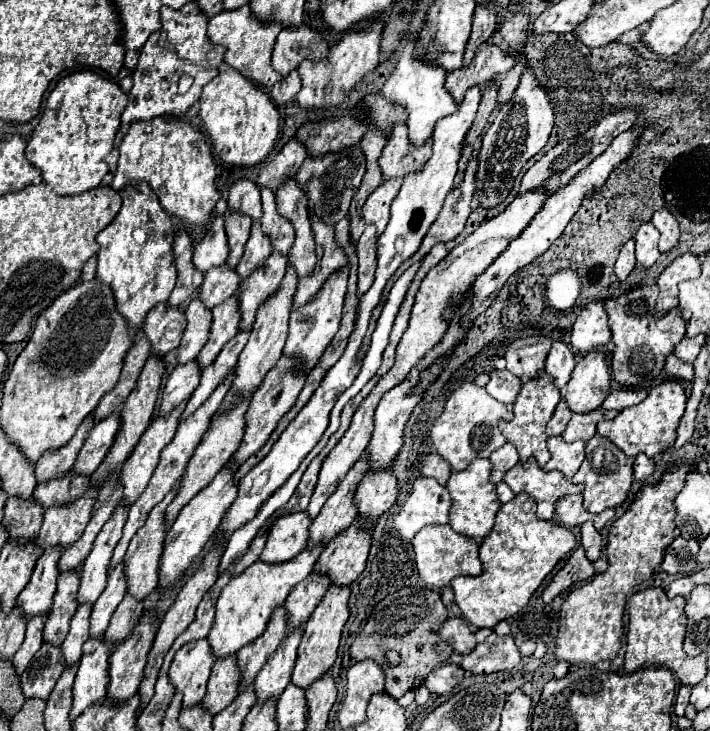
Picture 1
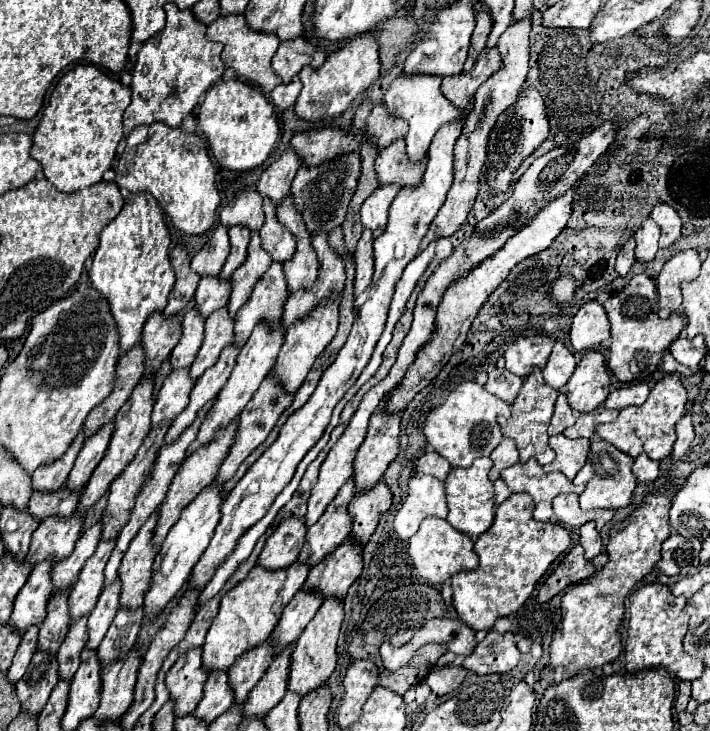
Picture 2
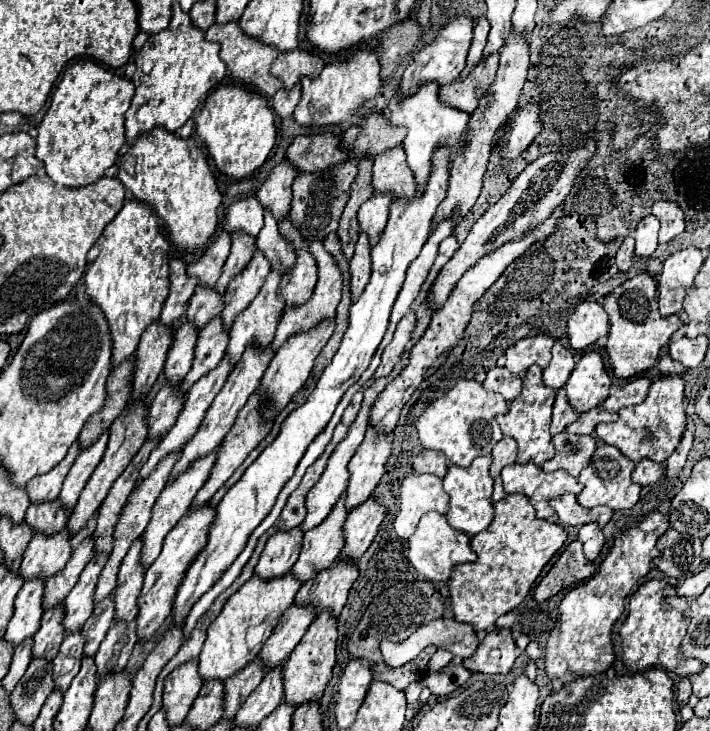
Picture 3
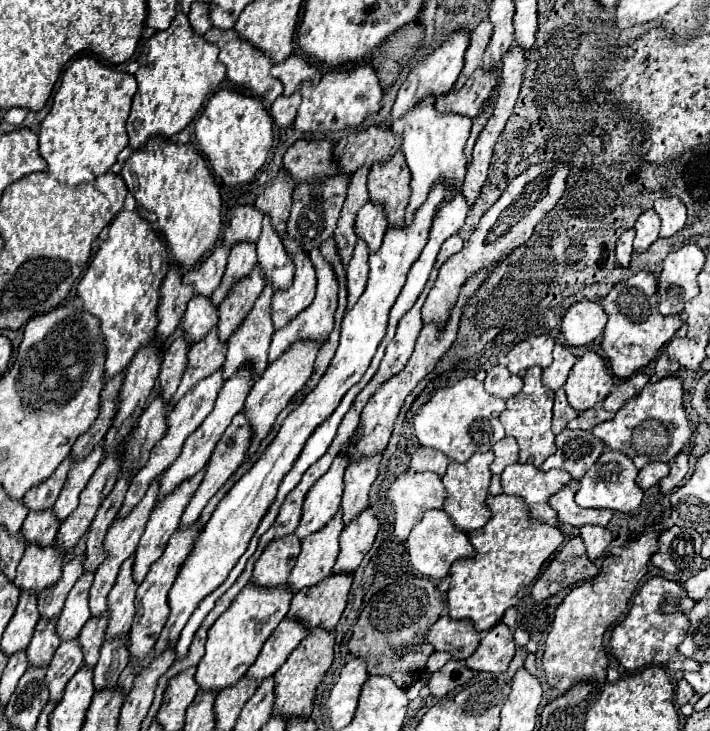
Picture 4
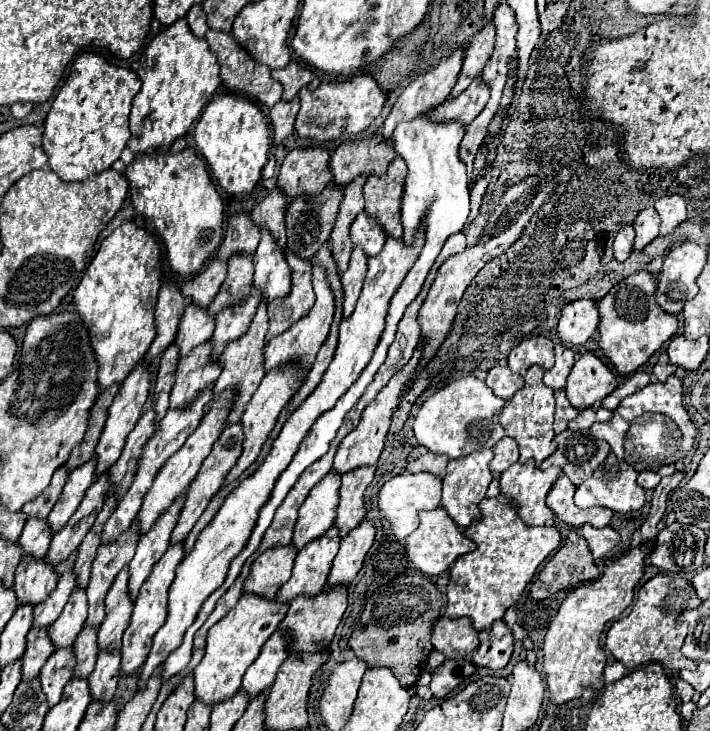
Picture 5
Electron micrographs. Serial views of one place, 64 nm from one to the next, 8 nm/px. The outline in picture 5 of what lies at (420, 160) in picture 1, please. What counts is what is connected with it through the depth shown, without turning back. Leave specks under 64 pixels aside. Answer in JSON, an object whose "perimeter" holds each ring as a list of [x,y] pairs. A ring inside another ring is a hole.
{"perimeter":[[[400,156],[392,160],[384,176],[368,176],[364,186],[366,212],[376,216],[382,224],[384,232],[394,238],[402,238],[402,222],[400,222],[400,196],[404,188],[406,164]]]}

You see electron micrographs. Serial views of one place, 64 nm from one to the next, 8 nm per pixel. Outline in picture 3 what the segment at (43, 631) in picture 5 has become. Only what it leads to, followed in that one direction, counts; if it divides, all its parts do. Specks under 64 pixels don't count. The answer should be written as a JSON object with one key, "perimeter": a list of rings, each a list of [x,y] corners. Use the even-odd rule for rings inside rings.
{"perimeter":[[[58,604],[54,608],[48,608],[42,616],[42,626],[40,630],[34,634],[34,646],[32,646],[32,654],[36,658],[48,658],[52,660],[64,640],[64,604]]]}

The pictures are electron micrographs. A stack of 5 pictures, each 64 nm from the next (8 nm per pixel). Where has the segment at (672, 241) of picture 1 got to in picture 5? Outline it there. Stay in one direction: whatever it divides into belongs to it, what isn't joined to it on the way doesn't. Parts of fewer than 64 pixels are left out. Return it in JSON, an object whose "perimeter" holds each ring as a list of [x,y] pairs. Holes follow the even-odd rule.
{"perimeter":[[[678,194],[662,196],[654,204],[654,208],[662,218],[662,224],[660,224],[660,234],[662,236],[672,234],[676,230],[676,226],[686,220],[686,200],[682,196],[678,196]]]}

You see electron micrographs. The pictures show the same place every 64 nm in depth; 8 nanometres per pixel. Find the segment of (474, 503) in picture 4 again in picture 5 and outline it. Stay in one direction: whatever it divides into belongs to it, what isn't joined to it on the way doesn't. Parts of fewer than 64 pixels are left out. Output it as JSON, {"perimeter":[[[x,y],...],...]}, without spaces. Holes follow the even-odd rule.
{"perimeter":[[[480,450],[472,452],[472,456],[464,456],[462,460],[450,460],[448,472],[444,476],[444,490],[442,490],[442,508],[450,514],[450,518],[460,526],[468,528],[476,520],[480,520],[480,500],[486,496],[488,484],[492,480],[492,474],[488,470],[488,464],[492,460],[492,450]]]}

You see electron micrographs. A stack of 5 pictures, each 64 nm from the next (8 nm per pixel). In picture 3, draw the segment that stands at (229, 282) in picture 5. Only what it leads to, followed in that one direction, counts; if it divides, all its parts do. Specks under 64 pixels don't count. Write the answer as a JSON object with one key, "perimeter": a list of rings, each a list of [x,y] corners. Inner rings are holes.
{"perimeter":[[[236,232],[236,236],[232,236],[232,250],[230,256],[222,268],[222,276],[216,282],[216,290],[224,292],[228,282],[246,268],[246,264],[250,262],[252,254],[254,254],[254,238],[252,236],[244,236],[244,232]]]}

